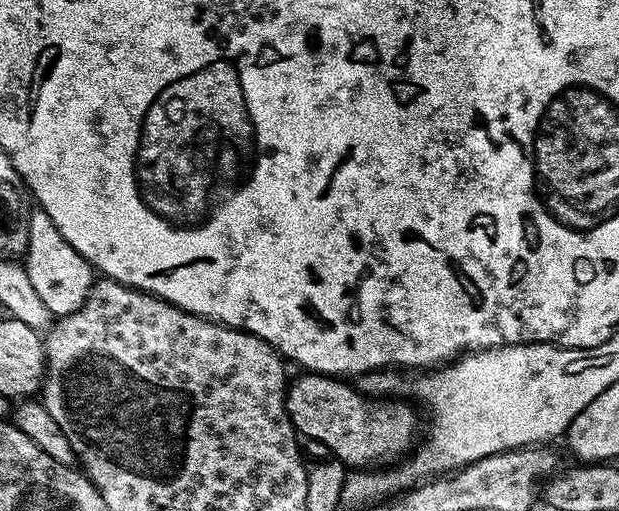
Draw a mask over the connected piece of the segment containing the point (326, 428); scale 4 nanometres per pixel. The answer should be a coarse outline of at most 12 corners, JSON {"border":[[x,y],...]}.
{"border":[[329,374],[286,389],[289,420],[347,468],[398,463],[416,407]]}

